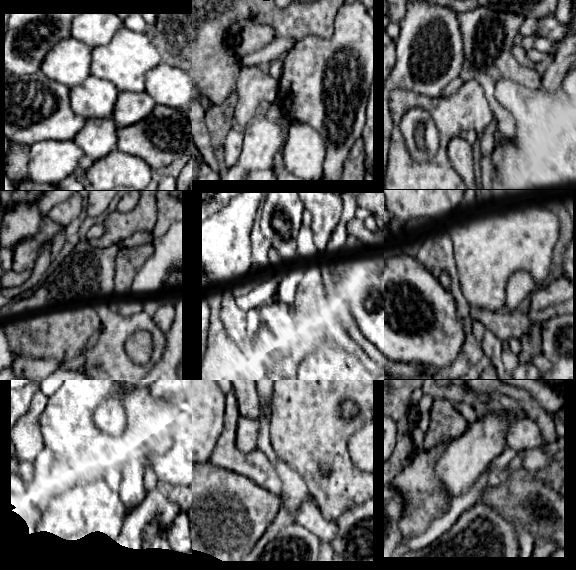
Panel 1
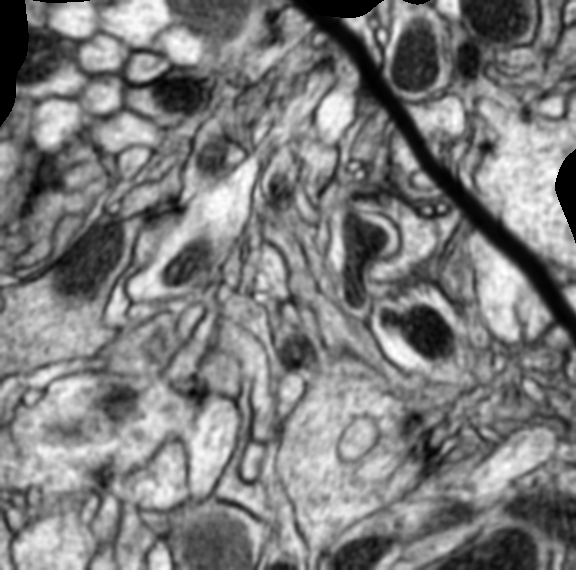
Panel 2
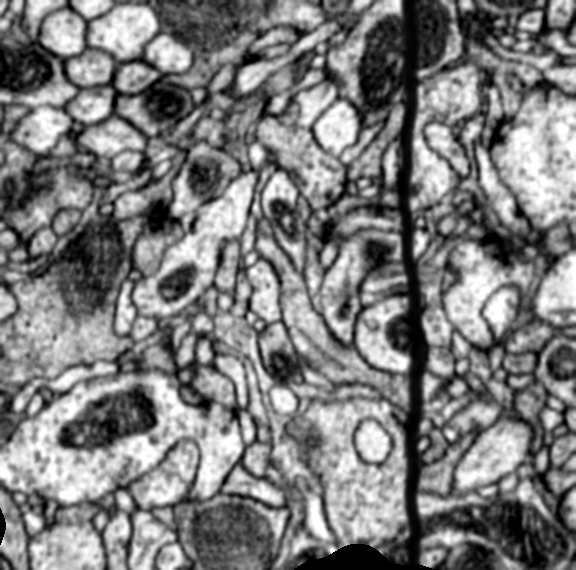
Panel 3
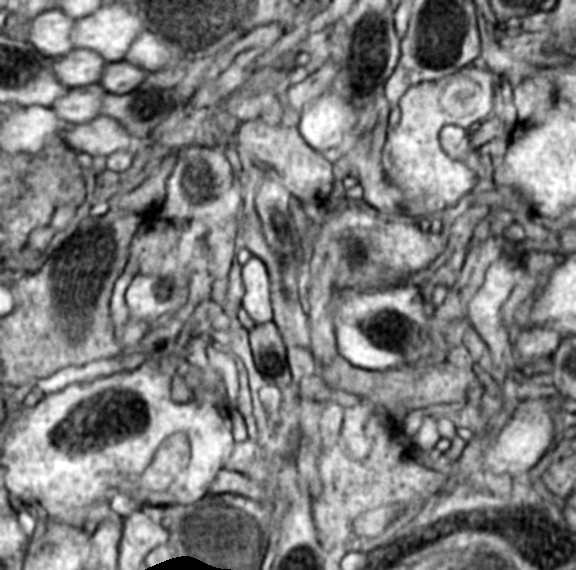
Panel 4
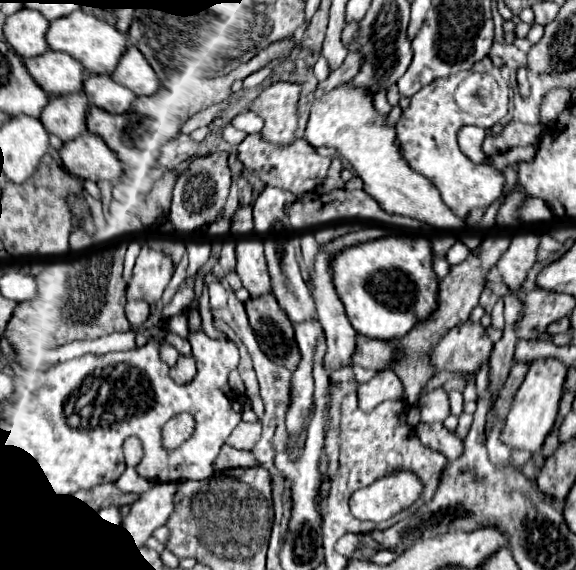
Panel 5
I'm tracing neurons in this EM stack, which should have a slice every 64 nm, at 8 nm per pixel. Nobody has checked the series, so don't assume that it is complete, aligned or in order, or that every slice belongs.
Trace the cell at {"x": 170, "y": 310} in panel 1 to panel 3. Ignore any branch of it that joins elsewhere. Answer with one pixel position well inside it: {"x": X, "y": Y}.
{"x": 186, "y": 356}

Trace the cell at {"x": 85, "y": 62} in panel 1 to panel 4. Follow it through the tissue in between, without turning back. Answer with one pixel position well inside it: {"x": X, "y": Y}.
{"x": 51, "y": 33}

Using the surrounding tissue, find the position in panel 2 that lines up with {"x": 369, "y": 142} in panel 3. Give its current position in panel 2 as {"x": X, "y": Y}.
{"x": 365, "y": 122}

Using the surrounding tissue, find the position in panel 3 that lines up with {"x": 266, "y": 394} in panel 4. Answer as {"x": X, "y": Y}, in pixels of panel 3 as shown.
{"x": 276, "y": 395}

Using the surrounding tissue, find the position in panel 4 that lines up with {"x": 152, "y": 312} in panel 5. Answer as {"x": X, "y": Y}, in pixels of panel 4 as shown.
{"x": 146, "y": 336}

